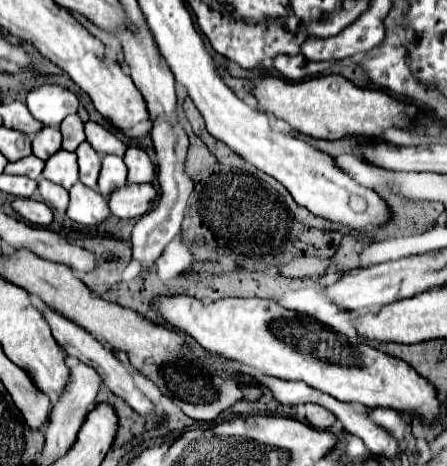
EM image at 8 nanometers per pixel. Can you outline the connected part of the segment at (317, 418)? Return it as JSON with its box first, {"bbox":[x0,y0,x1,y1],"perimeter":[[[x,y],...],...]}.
{"bbox":[306,403,336,429],"perimeter":[[[314,403],[306,405],[306,419],[316,429],[330,429],[332,423],[336,421],[336,417],[328,409],[324,409],[320,405],[314,405]]]}

